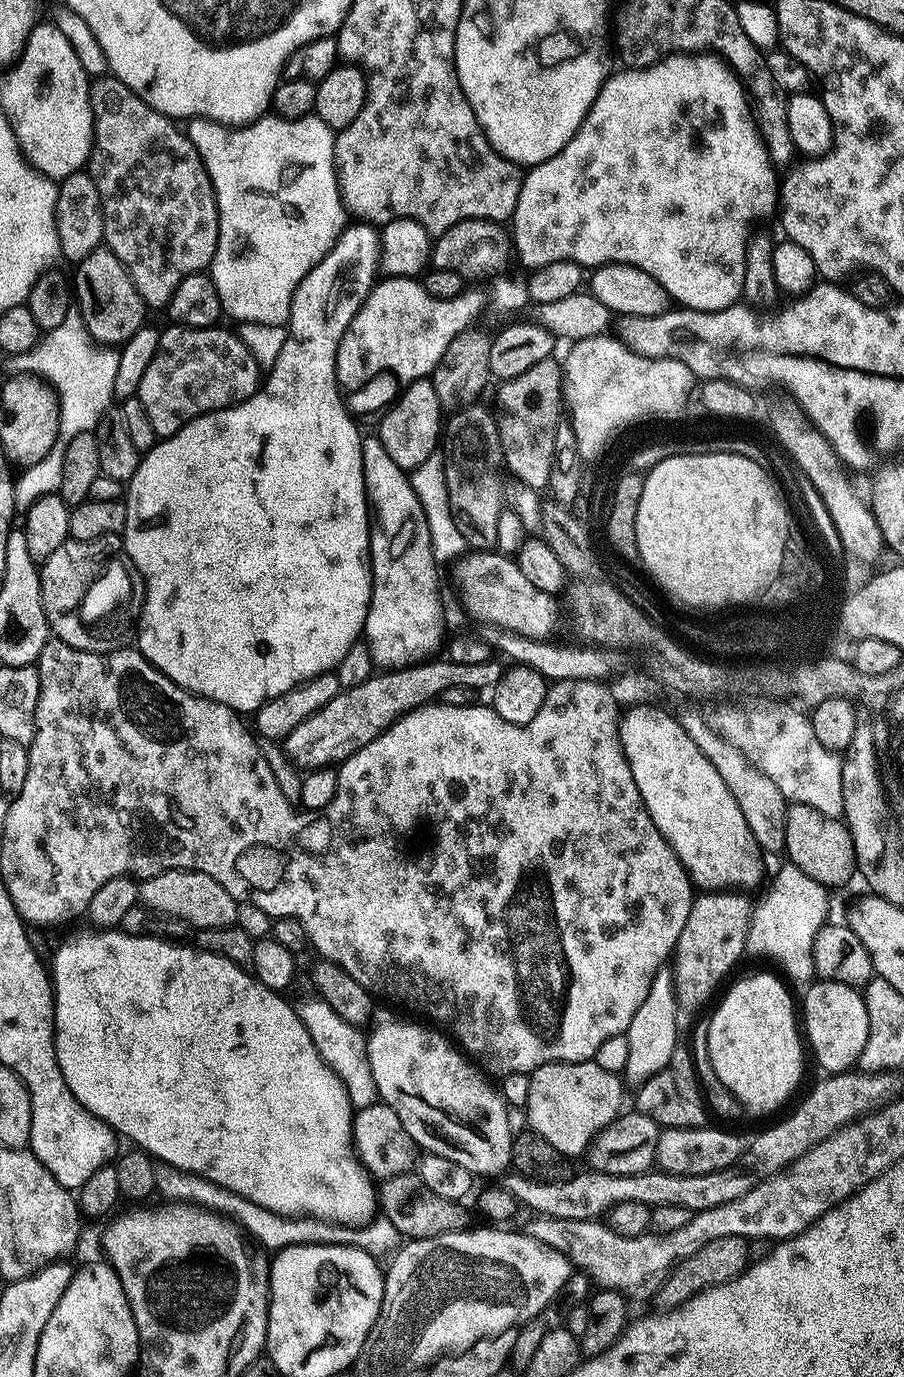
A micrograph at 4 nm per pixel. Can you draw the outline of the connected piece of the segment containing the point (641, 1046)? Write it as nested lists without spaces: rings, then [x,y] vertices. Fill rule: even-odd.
[[[661,970],[650,986],[650,994],[646,994],[646,1002],[638,1006],[638,1014],[634,1014],[626,1033],[630,1042],[630,1058],[622,1076],[629,1085],[639,1086],[671,1065],[668,1063],[676,1052],[676,1012],[676,986],[672,983],[671,971]]]

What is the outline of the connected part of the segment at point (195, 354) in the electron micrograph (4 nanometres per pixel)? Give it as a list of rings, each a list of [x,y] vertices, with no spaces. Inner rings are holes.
[[[173,323],[172,328],[160,332],[160,341],[156,357],[146,366],[146,375],[142,386],[138,386],[136,396],[142,402],[150,423],[154,425],[157,437],[172,436],[186,422],[198,418],[207,412],[217,412],[240,404],[255,394],[262,383],[262,370],[235,331],[227,332],[224,326],[210,328],[185,328],[182,324]]]

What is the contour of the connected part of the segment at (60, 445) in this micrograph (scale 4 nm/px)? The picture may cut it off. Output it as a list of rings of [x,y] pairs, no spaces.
[[[74,306],[67,312],[62,325],[44,332],[30,350],[4,358],[4,374],[7,377],[41,375],[55,389],[60,404],[58,438],[55,439],[54,446],[42,461],[25,467],[24,474],[21,477],[19,475],[13,483],[17,511],[25,512],[38,499],[59,493],[62,467],[70,442],[82,433],[95,431],[105,413],[113,407],[114,379],[119,357],[119,349],[101,345],[93,339],[79,307]]]

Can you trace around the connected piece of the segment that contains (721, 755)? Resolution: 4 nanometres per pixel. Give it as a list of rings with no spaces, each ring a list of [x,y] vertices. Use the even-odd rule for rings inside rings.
[[[688,712],[685,716],[681,715],[679,721],[690,734],[690,738],[694,738],[694,746],[698,746],[698,750],[702,750],[706,758],[710,758],[710,766],[718,770],[722,782],[726,782],[726,790],[734,794],[734,802],[738,802],[738,810],[742,810],[746,826],[750,826],[750,834],[754,834],[754,842],[758,842],[761,853],[783,853],[789,801],[785,800],[782,790],[778,790],[778,786],[774,786],[774,782],[770,782],[766,774],[754,768],[741,752],[734,750],[734,746],[717,736],[705,719],[703,721],[696,713]]]

